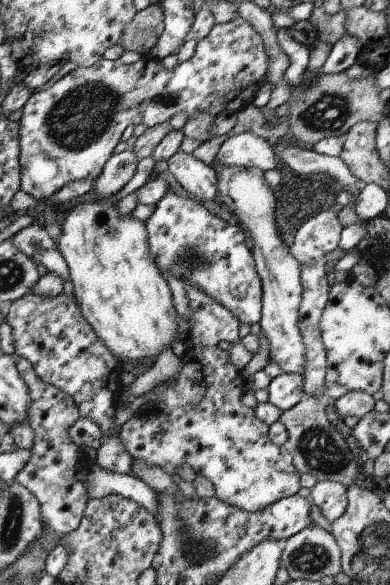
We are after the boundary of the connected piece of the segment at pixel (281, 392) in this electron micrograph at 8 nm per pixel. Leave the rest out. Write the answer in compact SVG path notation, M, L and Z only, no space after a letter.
M281 373L269 383L269 402L281 412L292 409L303 400L303 379L301 374Z

